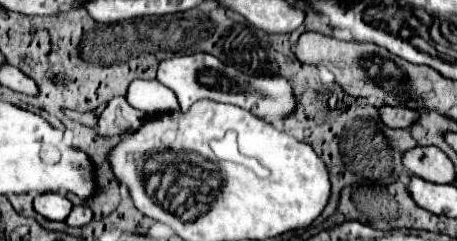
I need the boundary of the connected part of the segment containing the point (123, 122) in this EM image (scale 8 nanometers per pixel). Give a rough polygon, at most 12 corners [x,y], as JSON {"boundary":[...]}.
{"boundary":[[113,98],[101,113],[103,138],[137,132],[154,113]]}

